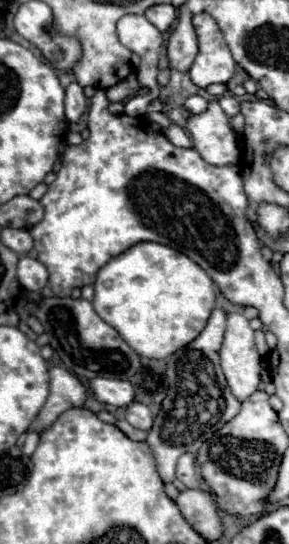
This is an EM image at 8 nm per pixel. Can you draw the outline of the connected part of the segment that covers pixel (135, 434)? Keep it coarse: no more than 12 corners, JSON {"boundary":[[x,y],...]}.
{"boundary":[[118,420],[116,426],[130,440],[144,440],[146,432],[130,426],[126,420]]}

